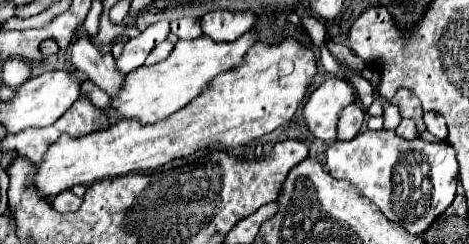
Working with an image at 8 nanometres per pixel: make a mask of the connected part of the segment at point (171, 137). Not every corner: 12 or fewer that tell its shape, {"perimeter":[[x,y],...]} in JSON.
{"perimeter":[[288,36],[166,120],[62,134],[38,192],[248,144],[290,122],[316,56]]}

